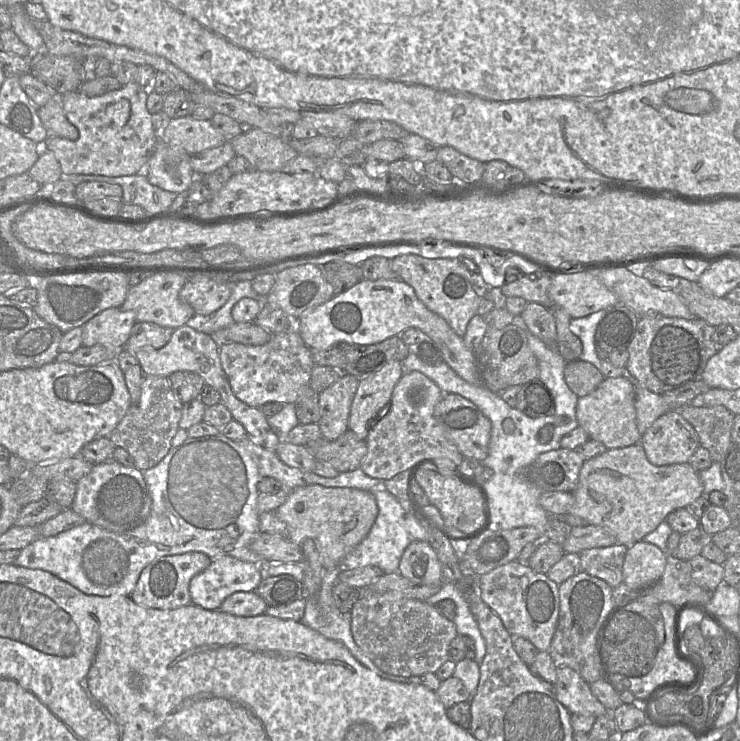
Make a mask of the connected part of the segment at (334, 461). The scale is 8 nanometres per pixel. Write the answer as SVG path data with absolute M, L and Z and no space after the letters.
M349 429L335 440L327 440L323 437L319 437L308 442L305 447L317 461L325 462L331 465L338 472L347 472L357 469L361 465L367 453L366 440L360 439Z

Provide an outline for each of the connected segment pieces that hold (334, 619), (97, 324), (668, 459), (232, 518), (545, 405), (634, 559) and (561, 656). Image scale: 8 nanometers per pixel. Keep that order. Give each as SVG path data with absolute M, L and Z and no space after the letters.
M337 566L324 572L318 594L305 597L306 608L301 622L328 639L342 642L362 665L387 679L388 673L380 670L354 641L351 615L342 613L335 604L332 591L342 570L342 566Z
M109 308L98 313L83 326L82 346L103 345L113 351L123 349L128 341L135 314L120 308Z
M678 410L656 419L642 434L640 443L655 466L689 463L700 446L697 432Z
M222 433L188 436L181 444L172 447L157 465L142 473L152 499L152 509L149 518L141 526L119 534L85 522L55 536L34 540L20 551L13 564L50 572L87 595L130 596L142 570L164 556L202 552L212 560L232 556L260 567L269 563L250 548L250 544L261 533L257 506L258 483L262 476L242 443Z
M533 380L521 385L517 394L516 409L531 418L547 417L555 413L555 401L543 382Z
M638 541L629 547L623 563L623 582L638 593L658 582L665 570L667 555L656 545Z
M584 571L559 585L559 617L548 653L557 668L572 668L588 684L601 680L597 635L603 620L614 607L612 591L604 580Z

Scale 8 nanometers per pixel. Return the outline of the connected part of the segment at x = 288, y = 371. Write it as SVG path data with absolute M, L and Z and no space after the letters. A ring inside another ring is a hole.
M296 328L271 334L269 341L259 346L223 344L219 347L219 357L234 394L249 406L258 408L269 402L293 404L303 389L310 386L315 366L311 349Z

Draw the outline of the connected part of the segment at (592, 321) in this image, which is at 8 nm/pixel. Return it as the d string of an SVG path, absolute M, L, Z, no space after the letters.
M608 308L592 313L583 318L572 318L570 330L582 342L582 353L579 360L592 363L601 371L602 360L597 355L595 333L598 324L603 319Z

